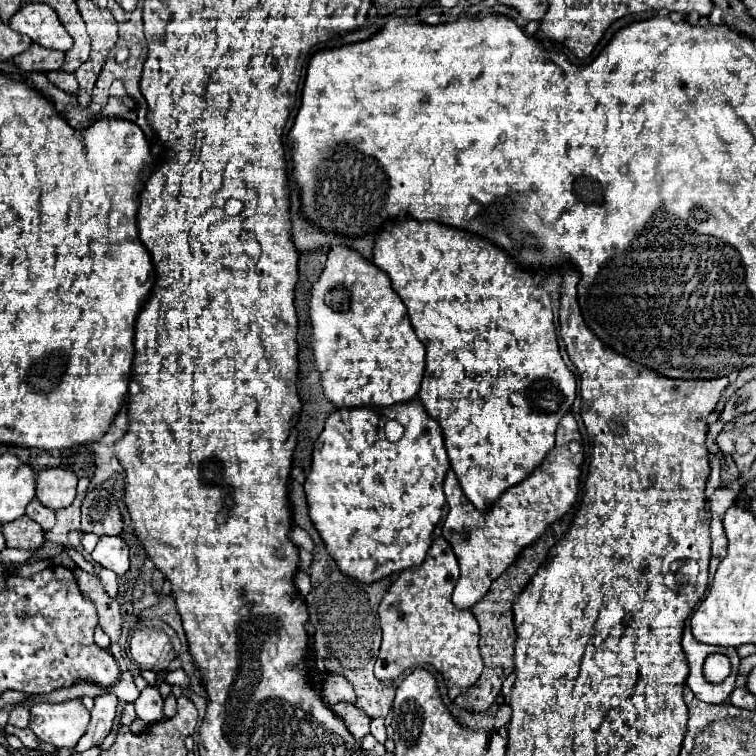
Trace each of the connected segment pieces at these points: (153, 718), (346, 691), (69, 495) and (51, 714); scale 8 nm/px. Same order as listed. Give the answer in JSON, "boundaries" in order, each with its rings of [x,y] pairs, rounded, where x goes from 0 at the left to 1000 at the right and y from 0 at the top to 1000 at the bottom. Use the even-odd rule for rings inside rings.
{"boundaries":[[[[194,907],[187,921],[179,926],[181,950],[192,958],[205,958],[216,950],[216,923],[205,907]]],[[[435,892],[433,899],[430,899],[427,923],[435,931],[446,931],[446,929],[462,929],[462,931],[467,931],[472,918],[470,918],[464,902],[459,902],[459,897],[446,894],[446,892]]],[[[62,619],[49,624],[49,661],[67,672],[81,675],[97,667],[102,653],[102,630],[86,619]]],[[[104,923],[89,929],[54,929],[41,934],[38,963],[46,974],[75,989],[97,989],[112,971],[118,939]]]]}

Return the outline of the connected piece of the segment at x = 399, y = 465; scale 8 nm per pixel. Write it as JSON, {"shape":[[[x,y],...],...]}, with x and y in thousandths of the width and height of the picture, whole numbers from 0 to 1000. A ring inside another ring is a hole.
{"shape":[[[554,529],[522,534],[517,540],[483,537],[443,542],[417,585],[411,624],[403,635],[403,653],[411,690],[427,712],[433,730],[443,738],[448,754],[475,770],[491,772],[522,757],[557,749],[570,717],[583,709],[586,688],[594,675],[586,653],[586,632],[591,622],[594,603],[586,587],[583,563],[562,545]],[[512,556],[533,561],[536,571],[528,585],[512,582]]]}

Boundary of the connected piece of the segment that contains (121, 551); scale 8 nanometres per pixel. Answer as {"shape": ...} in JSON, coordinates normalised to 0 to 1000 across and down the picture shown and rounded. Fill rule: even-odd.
{"shape":[[[134,709],[120,730],[123,743],[163,762],[171,754],[171,722],[157,709]]]}

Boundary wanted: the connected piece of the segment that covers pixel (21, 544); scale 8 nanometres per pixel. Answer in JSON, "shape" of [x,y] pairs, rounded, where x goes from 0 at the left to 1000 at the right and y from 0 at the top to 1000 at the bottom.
{"shape":[[[28,683],[17,690],[1,693],[9,725],[30,725],[30,728],[52,728],[60,717],[60,706],[49,690]]]}

